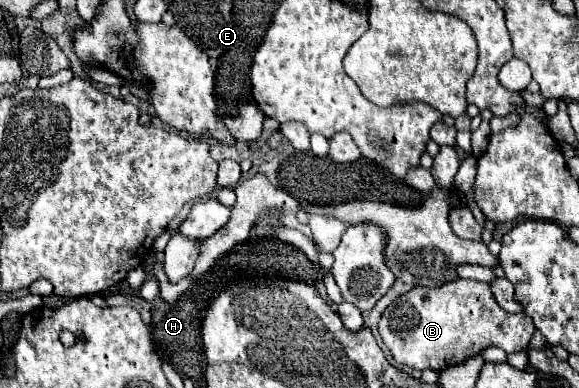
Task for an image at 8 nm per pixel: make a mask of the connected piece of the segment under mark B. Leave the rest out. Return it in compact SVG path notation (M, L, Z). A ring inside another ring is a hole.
M455 280L439 288L415 286L413 290L409 290L407 294L391 302L379 320L379 336L383 344L391 350L393 360L397 364L417 368L417 370L431 368L435 372L445 370L447 366L453 366L455 362L463 362L463 358L471 358L471 354L481 354L489 346L499 346L509 354L517 350L527 350L533 332L535 332L535 326L529 316L507 314L495 302L491 284L479 282L479 280Z

